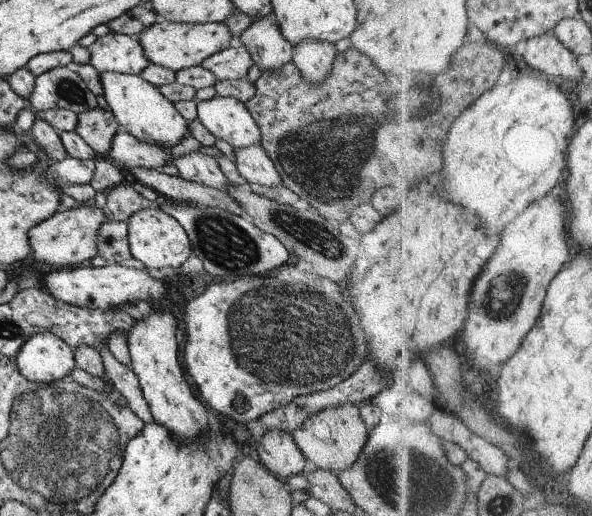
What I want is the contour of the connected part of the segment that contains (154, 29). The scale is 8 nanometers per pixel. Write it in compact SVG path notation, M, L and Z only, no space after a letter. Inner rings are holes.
M158 20L145 28L136 36L136 39L150 63L170 69L175 73L185 68L200 65L211 54L227 49L230 46L228 42L230 42L231 36L231 32L223 22L191 25Z

